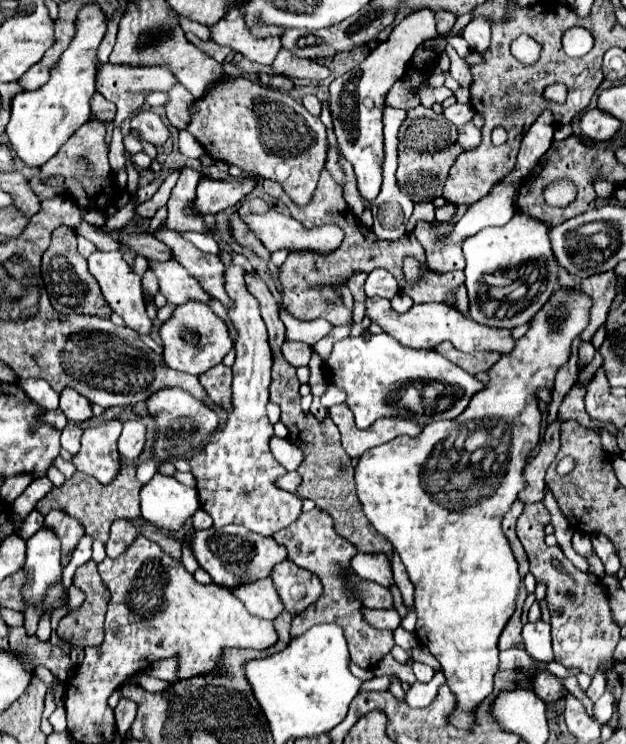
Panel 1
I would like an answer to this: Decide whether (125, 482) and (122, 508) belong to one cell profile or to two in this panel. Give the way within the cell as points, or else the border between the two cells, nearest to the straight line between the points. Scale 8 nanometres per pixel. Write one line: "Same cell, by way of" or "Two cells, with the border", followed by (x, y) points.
Same cell, by way of (116, 487), (118, 507)

